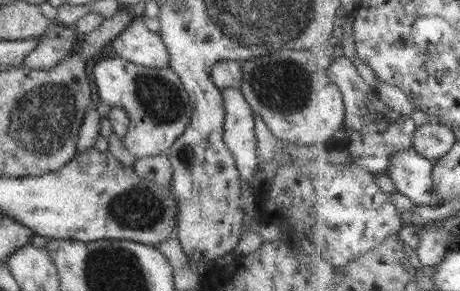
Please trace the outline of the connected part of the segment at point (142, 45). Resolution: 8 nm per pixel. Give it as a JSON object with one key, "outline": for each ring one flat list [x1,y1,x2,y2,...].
{"outline":[[135,18,129,26,111,40,115,55,132,64,146,68,168,67,169,56,157,33,149,32,141,18]]}

